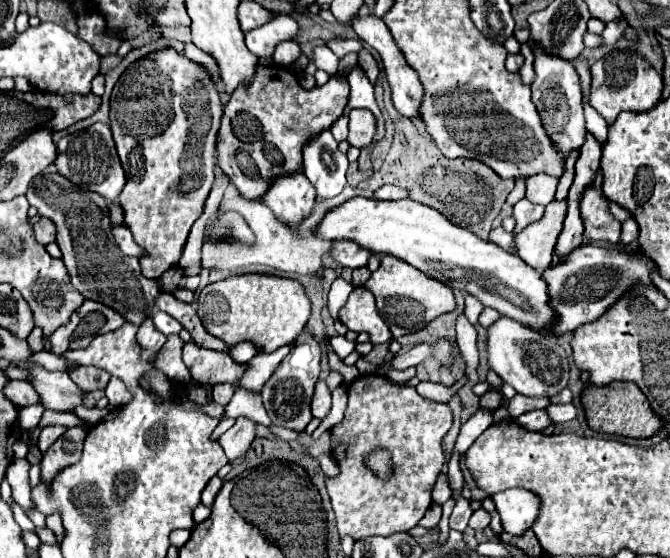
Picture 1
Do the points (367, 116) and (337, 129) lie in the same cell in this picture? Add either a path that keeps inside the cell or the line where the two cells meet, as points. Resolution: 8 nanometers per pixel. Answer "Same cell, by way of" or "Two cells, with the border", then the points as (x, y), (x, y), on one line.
Two cells, with the border (347, 141), (347, 137), (349, 134), (348, 115)

